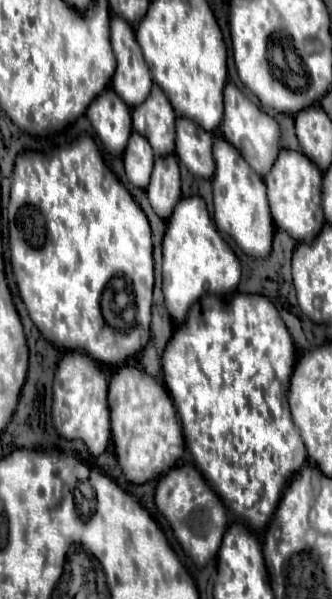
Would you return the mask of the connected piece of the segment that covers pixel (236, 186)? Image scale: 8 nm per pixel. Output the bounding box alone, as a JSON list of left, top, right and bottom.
[213,137,273,257]

